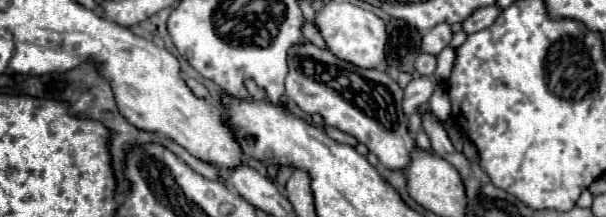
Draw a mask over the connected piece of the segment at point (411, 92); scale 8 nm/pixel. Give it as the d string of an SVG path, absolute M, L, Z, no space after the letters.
M419 76L415 80L409 82L409 86L405 88L405 100L403 100L403 110L407 114L413 114L415 108L419 108L421 104L429 102L433 90L437 88L437 82L433 76Z

